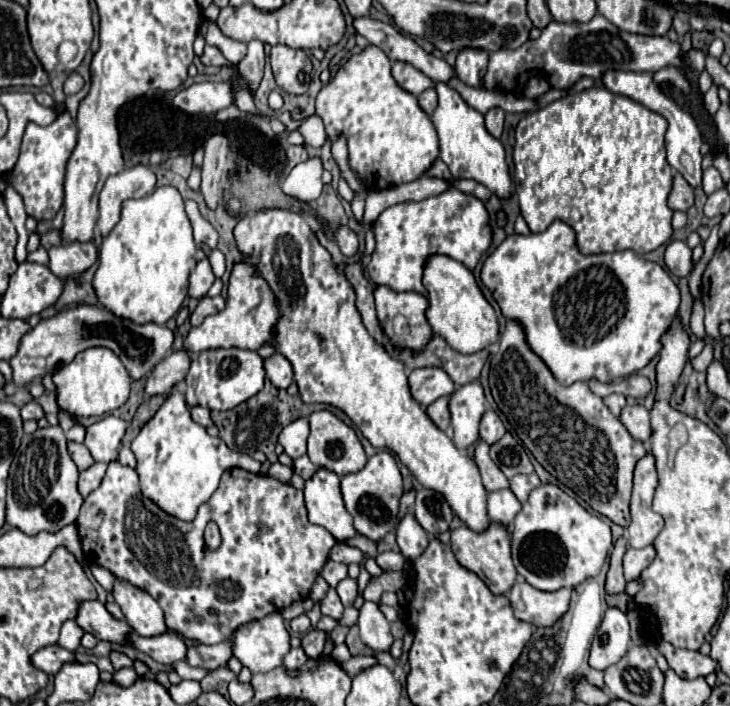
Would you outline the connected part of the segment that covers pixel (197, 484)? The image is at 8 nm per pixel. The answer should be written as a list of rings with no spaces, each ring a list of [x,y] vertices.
[[[170,392],[166,396],[166,402],[160,406],[160,410],[154,414],[154,418],[150,422],[146,422],[140,430],[140,434],[132,440],[132,452],[136,454],[136,472],[140,476],[140,486],[142,486],[142,494],[146,498],[150,498],[158,508],[162,508],[166,514],[184,520],[184,522],[192,522],[198,508],[214,494],[214,490],[218,488],[220,476],[234,466],[240,466],[253,474],[260,472],[261,463],[254,460],[246,454],[238,454],[232,452],[220,438],[212,438],[206,434],[204,426],[196,424],[190,420],[190,412],[186,406],[186,400],[180,392]]]

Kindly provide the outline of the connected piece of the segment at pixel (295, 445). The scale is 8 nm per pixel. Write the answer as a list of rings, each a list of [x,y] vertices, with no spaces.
[[[298,418],[280,432],[278,442],[284,446],[284,452],[290,458],[298,458],[306,454],[306,438],[308,438],[308,420]]]

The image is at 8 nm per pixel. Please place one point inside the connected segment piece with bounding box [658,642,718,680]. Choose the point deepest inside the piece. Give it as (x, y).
(688, 664)

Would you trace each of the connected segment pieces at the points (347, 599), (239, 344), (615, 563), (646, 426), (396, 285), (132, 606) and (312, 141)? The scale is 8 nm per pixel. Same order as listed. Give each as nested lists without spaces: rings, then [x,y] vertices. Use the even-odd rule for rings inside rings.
[[[344,578],[344,580],[336,586],[336,592],[338,592],[338,596],[340,596],[340,600],[342,600],[344,606],[352,606],[352,602],[354,602],[354,598],[356,598],[356,594],[358,594],[356,580]]]
[[[242,260],[236,262],[230,280],[228,280],[228,298],[226,308],[214,316],[208,316],[198,328],[192,328],[184,340],[184,348],[190,354],[208,350],[208,348],[244,348],[258,350],[264,344],[274,340],[274,324],[278,324],[278,300],[274,300],[274,292],[262,276],[256,276],[254,264]]]
[[[618,538],[610,556],[610,570],[606,576],[606,592],[608,594],[620,594],[626,588],[626,578],[624,578],[624,568],[622,568],[622,556],[626,552],[626,538]]]
[[[642,404],[622,408],[620,420],[632,438],[642,440],[642,442],[646,442],[650,438],[650,414]]]
[[[456,188],[420,202],[402,202],[386,208],[374,222],[376,248],[368,264],[368,274],[376,284],[390,286],[396,292],[414,290],[424,294],[422,266],[430,254],[446,254],[474,270],[480,256],[490,246],[488,212],[484,204]]]
[[[116,580],[112,588],[116,604],[122,608],[130,628],[140,636],[156,636],[166,632],[164,612],[158,602],[144,590],[132,586],[126,580]]]
[[[312,116],[312,118],[308,118],[300,128],[298,128],[298,132],[304,136],[304,140],[310,144],[310,146],[314,146],[314,148],[320,148],[322,144],[324,144],[324,140],[326,140],[326,130],[324,130],[324,124],[322,124],[322,120],[318,118],[318,116]]]

